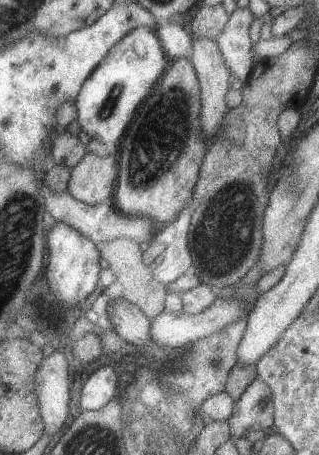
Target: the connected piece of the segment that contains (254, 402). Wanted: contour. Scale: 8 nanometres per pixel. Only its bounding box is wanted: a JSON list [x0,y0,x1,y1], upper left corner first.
[227,375,274,439]

